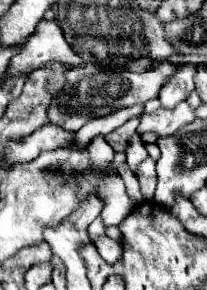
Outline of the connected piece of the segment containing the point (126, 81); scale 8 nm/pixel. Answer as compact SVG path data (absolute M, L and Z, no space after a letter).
M162 61L160 65L156 65L144 73L106 71L106 69L96 69L96 65L92 65L92 63L84 63L82 67L68 69L64 73L64 77L66 77L64 91L60 91L48 105L48 123L74 133L92 117L102 117L116 109L130 107L136 103L146 103L148 99L158 97L160 87L176 71L176 67L178 65L174 65L174 63Z

